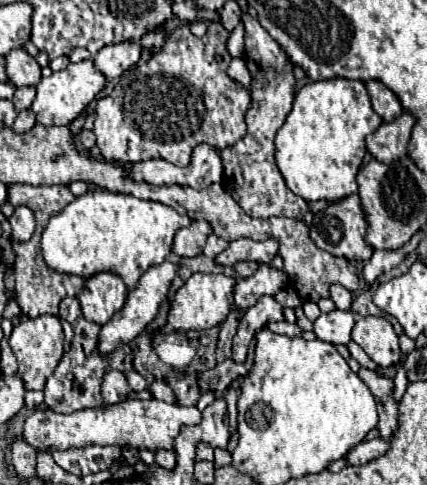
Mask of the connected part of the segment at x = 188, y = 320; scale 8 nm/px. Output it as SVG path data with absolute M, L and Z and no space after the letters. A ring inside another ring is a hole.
M193 274L173 296L173 302L171 302L171 308L167 312L167 322L163 324L161 332L165 334L171 334L173 330L177 332L187 332L187 330L207 330L207 328L213 328L213 326L219 326L227 314L231 312L231 294L233 294L233 286L235 286L235 280L233 278L227 278L223 274Z

